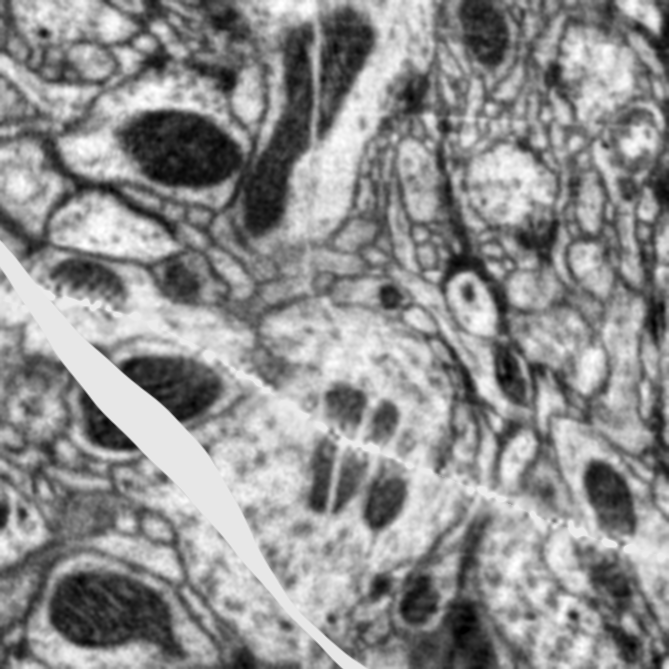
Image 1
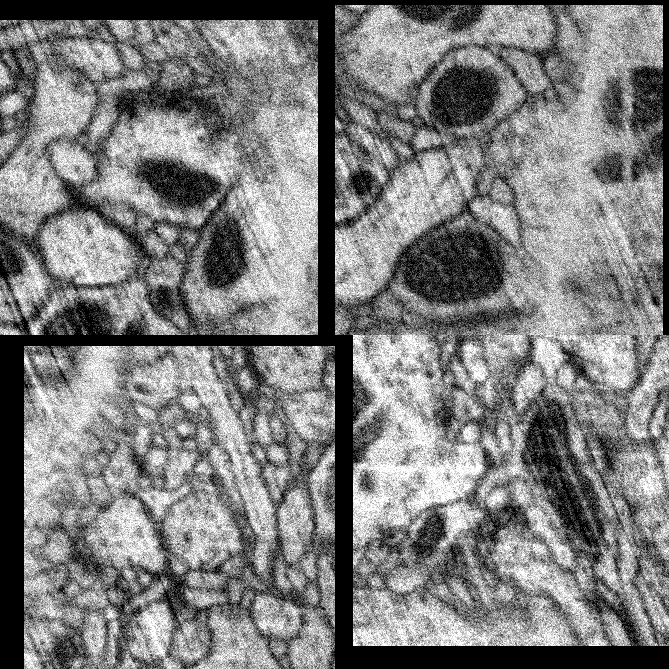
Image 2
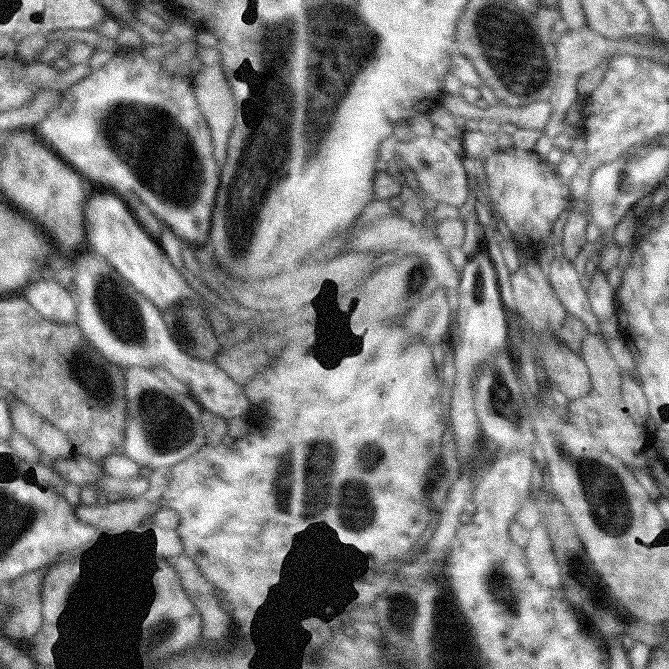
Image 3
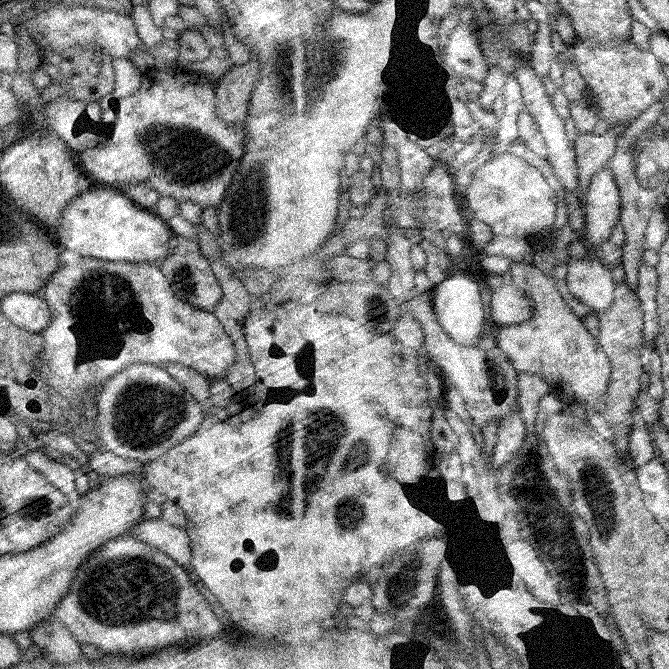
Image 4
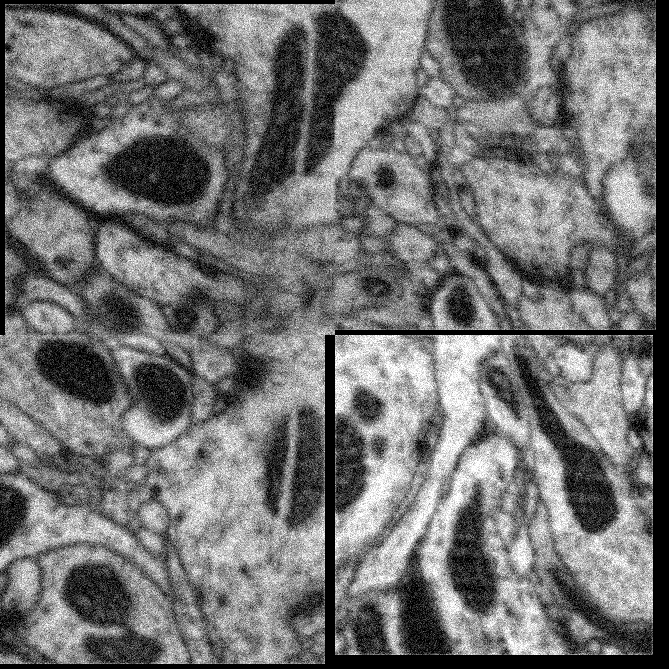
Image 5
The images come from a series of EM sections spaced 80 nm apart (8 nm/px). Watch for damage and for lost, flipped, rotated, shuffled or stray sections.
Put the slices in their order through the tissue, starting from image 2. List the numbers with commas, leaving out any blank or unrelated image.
2, 4, 1, 3, 5

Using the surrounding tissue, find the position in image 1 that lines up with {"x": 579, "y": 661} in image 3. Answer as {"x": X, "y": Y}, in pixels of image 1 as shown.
{"x": 610, "y": 668}

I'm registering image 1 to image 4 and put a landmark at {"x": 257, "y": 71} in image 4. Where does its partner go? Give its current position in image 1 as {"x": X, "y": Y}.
{"x": 280, "y": 63}

